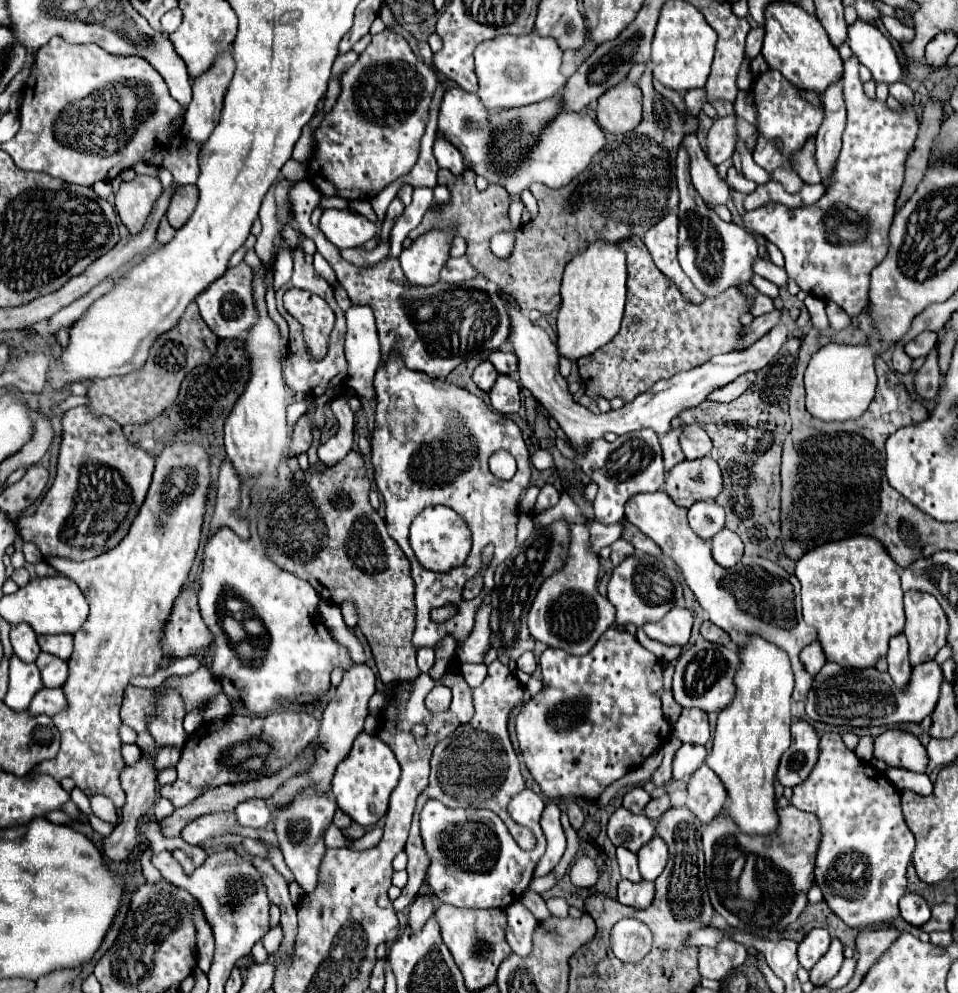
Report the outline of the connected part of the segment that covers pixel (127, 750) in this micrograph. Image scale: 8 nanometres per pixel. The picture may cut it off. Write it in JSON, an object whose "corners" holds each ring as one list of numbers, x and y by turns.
{"corners":[[124,744,121,754,127,765,133,765,142,756,142,750,136,744]]}

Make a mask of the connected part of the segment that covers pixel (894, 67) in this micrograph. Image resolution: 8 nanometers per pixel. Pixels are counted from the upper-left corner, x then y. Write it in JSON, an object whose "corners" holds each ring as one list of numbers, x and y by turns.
{"corners":[[856,19,848,27,848,45,862,65,866,65,876,81,886,85,904,79,904,71,890,41,878,31,878,27]]}

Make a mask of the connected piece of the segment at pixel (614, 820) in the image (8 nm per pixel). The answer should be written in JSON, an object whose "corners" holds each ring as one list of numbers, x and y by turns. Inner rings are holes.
{"corners":[[620,807,608,821,608,837,614,845,622,845,632,853,638,853,654,837,656,829,646,815,634,815]]}

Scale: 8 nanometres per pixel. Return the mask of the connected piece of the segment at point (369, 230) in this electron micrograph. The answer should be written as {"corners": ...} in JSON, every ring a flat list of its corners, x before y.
{"corners":[[324,209,320,217,320,231,338,249,360,247,376,235,376,225,360,213,350,209]]}

